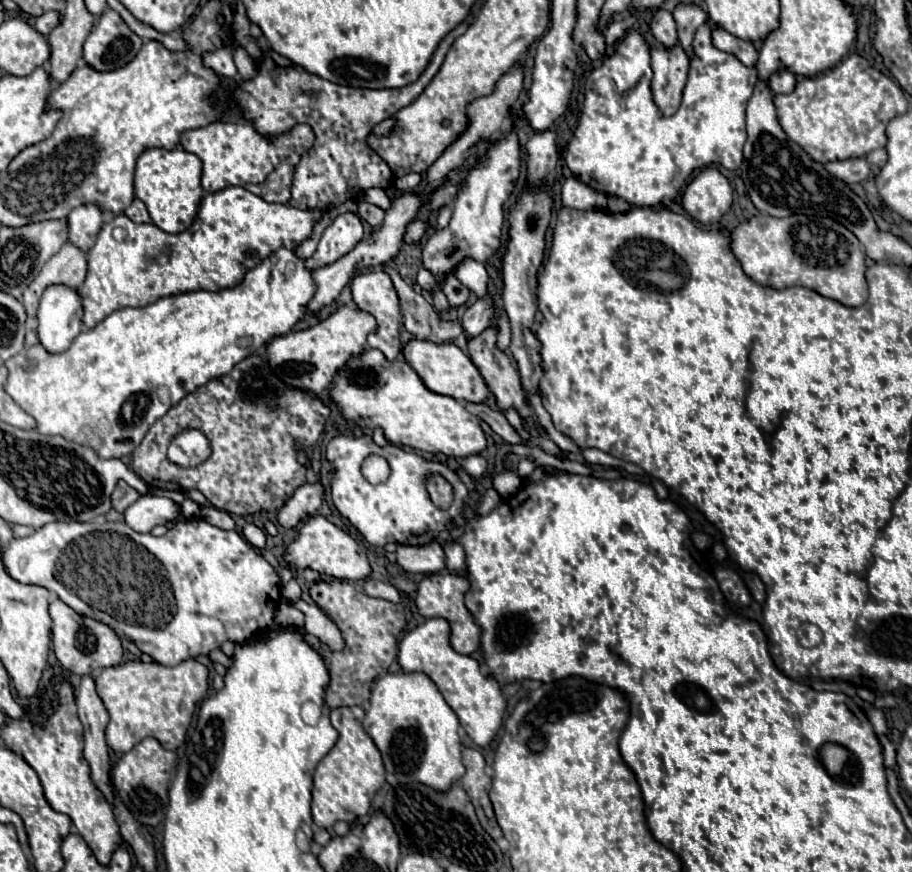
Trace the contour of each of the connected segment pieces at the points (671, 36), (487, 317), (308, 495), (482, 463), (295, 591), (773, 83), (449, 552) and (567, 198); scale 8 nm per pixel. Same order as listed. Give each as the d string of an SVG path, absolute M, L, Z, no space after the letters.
M661 9L661 11L655 13L655 17L653 17L653 21L651 21L651 31L653 31L655 39L657 39L659 43L663 43L667 49L671 49L671 47L675 47L675 45L679 43L675 19L673 19L673 15L671 15L669 11L665 11L665 9Z
M487 293L487 295L479 297L471 307L467 307L465 315L461 317L461 325L469 337L475 337L489 327L493 315L495 315L493 295Z
M305 483L305 485L297 487L295 493L291 495L291 499L277 513L279 525L283 525L285 529L297 527L299 521L303 521L305 517L311 517L319 511L321 501L323 501L323 485L321 483L315 483L315 485Z
M467 457L467 459L463 459L463 461L459 463L459 469L463 469L469 477L477 479L477 477L481 477L481 475L485 473L487 461L485 461L483 457Z
M291 579L289 583L285 583L285 585L283 585L283 589L281 589L281 595L283 595L283 597L287 597L287 599L293 599L293 601L297 601L297 599L301 597L301 587L297 585L297 581L295 581L295 579Z
M780 69L772 74L769 80L772 93L791 93L795 87L795 75L787 69Z
M447 543L443 545L445 557L447 557L447 569L453 573L465 571L465 551L459 543Z
M575 177L567 179L561 187L561 203L563 207L577 209L577 211L593 211L593 209L607 209L607 197L589 189L585 183L577 181Z

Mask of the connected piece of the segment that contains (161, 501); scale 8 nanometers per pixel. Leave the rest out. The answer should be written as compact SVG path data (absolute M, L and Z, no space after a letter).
M141 495L125 509L125 523L139 533L149 533L155 525L167 525L175 519L181 519L181 505L167 497Z

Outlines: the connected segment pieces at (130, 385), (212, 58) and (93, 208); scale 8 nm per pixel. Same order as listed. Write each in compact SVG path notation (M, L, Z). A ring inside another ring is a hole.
M281 247L255 269L247 271L243 283L233 289L215 293L191 291L163 297L157 303L137 309L117 309L93 329L83 329L63 353L49 353L41 343L23 349L5 361L9 371L5 391L35 419L39 433L61 435L67 441L91 447L101 459L121 459L131 455L149 427L185 395L215 377L227 375L239 361L253 355L269 339L289 333L305 313L309 297L313 297L311 273L305 269L303 259Z
M231 43L231 45L225 45L225 47L213 51L213 53L207 53L207 57L203 59L205 65L209 65L213 71L217 71L223 77L235 77L237 75L237 69L233 63L235 45L237 43Z
M95 203L79 205L67 217L69 221L69 241L81 249L89 249L97 241L97 233L103 227L103 209Z

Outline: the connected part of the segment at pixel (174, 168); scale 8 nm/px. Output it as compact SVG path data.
M147 149L137 159L135 195L147 205L147 211L157 227L167 233L181 233L191 227L197 207L203 199L201 159L185 149Z

